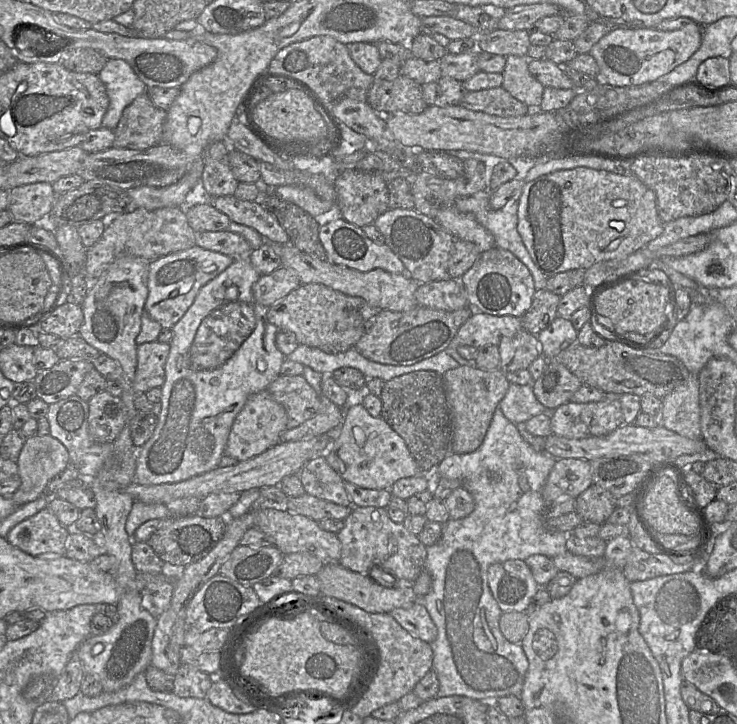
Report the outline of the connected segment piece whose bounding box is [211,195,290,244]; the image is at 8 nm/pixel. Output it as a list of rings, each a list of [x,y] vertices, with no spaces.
[[[234,195],[213,197],[211,203],[226,214],[231,221],[248,226],[264,239],[279,244],[290,244],[285,230],[260,201],[245,201]]]

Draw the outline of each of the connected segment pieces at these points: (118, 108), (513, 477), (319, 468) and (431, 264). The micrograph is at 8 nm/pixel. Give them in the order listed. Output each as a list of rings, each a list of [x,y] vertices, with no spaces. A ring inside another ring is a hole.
[[[108,59],[104,68],[97,74],[106,87],[109,98],[108,109],[102,119],[102,126],[114,130],[123,110],[148,87],[139,79],[133,68],[122,59]]]
[[[497,406],[481,446],[471,453],[452,453],[438,466],[439,477],[462,482],[463,488],[473,497],[474,509],[465,518],[450,518],[443,523],[440,539],[426,547],[425,570],[432,577],[432,588],[418,602],[425,606],[438,630],[436,639],[430,644],[433,650],[432,669],[439,679],[435,697],[465,696],[475,700],[508,695],[520,697],[529,662],[521,644],[509,642],[500,630],[503,612],[489,588],[488,569],[507,560],[525,560],[535,554],[553,558],[567,552],[566,540],[570,533],[549,532],[545,528],[547,503],[542,490],[556,460],[545,452],[535,451]]]
[[[325,455],[310,460],[298,473],[306,494],[332,503],[352,507],[345,481],[328,464]]]
[[[388,209],[373,223],[384,237],[384,243],[399,257],[406,274],[419,284],[450,279],[448,262],[454,236],[434,218],[413,209]]]

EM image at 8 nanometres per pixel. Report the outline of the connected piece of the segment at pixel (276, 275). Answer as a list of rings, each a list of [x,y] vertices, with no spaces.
[[[281,266],[268,275],[260,276],[253,285],[253,296],[257,303],[270,307],[301,284],[300,278],[294,270]]]

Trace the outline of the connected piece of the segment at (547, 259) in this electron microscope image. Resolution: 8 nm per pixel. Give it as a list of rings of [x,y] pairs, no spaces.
[[[586,167],[558,170],[525,183],[518,200],[517,230],[532,260],[546,277],[624,258],[659,236],[664,225],[657,211],[654,191],[633,174],[623,176]]]

